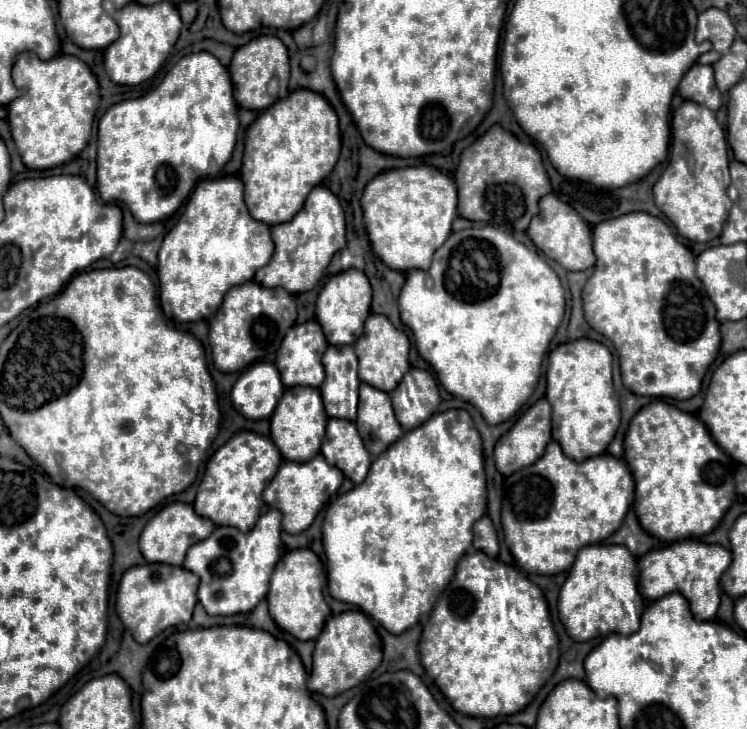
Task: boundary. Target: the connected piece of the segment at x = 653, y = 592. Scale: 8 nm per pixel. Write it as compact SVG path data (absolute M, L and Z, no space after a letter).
M693 539L675 541L639 559L639 591L647 599L659 599L673 591L683 593L691 605L693 617L697 621L711 621L719 609L719 579L729 563L731 553L721 545L707 545Z

